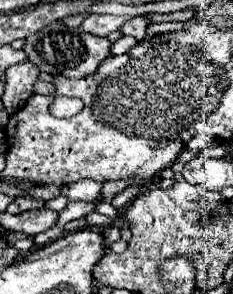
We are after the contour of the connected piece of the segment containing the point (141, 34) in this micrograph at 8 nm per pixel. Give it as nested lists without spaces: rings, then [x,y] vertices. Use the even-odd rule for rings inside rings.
[[[136,16],[136,18],[128,20],[128,24],[124,24],[122,34],[134,36],[138,42],[142,42],[142,40],[148,38],[148,32],[146,32],[146,30],[148,30],[148,24],[150,24],[148,18],[144,18],[144,16]]]

